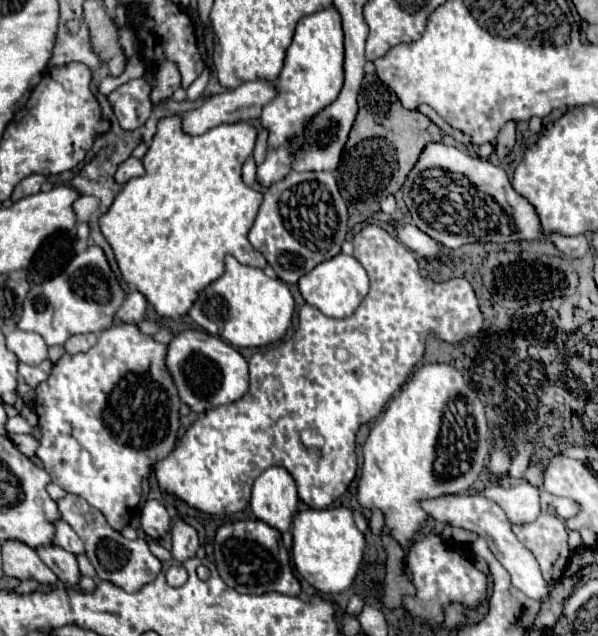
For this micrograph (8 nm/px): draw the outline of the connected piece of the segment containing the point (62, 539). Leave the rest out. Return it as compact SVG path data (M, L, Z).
M59 519L59 521L55 523L55 529L57 529L57 533L55 533L55 543L57 543L57 545L61 545L65 551L75 553L75 555L85 553L85 547L81 545L81 539L77 537L77 533L75 533L65 521Z

